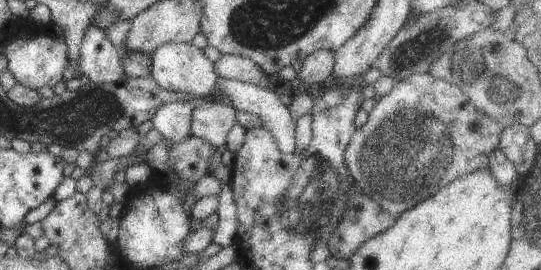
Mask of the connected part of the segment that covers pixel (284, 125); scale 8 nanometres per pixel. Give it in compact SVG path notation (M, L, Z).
M218 76L215 85L214 96L230 103L238 112L248 112L256 114L261 119L262 127L269 129L276 138L277 146L283 154L293 154L295 152L296 141L294 140L296 121L291 116L290 110L280 102L279 95L271 89L261 88L250 82L241 82Z

